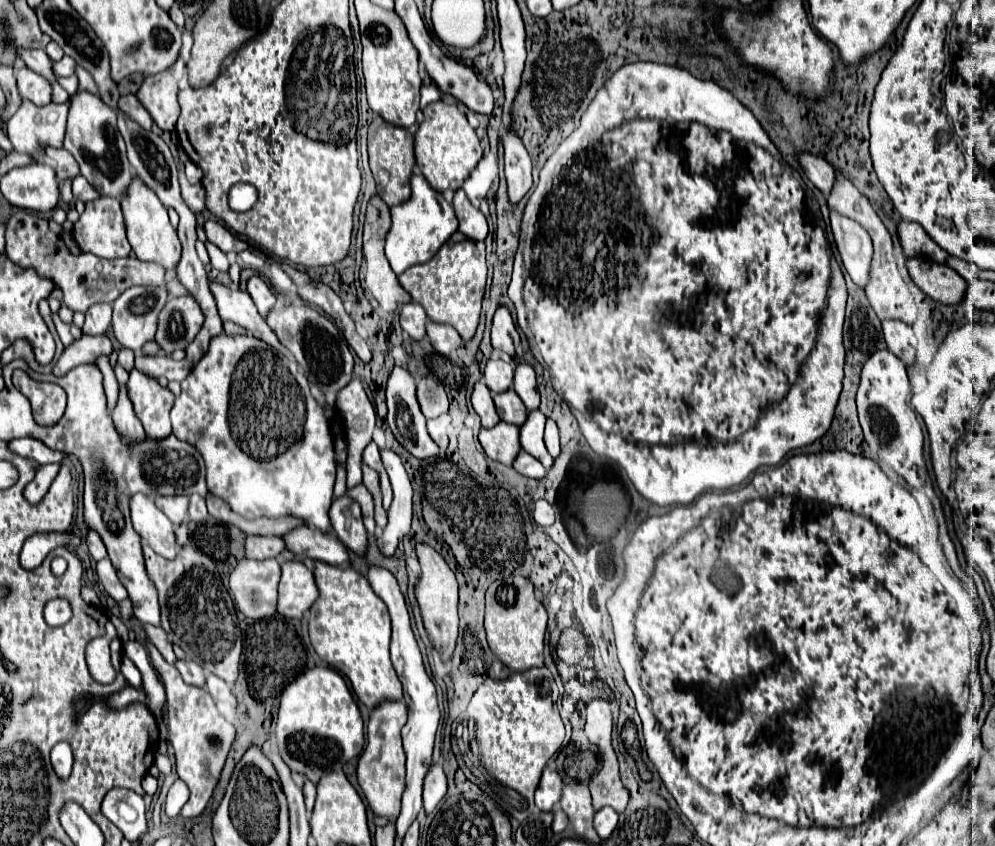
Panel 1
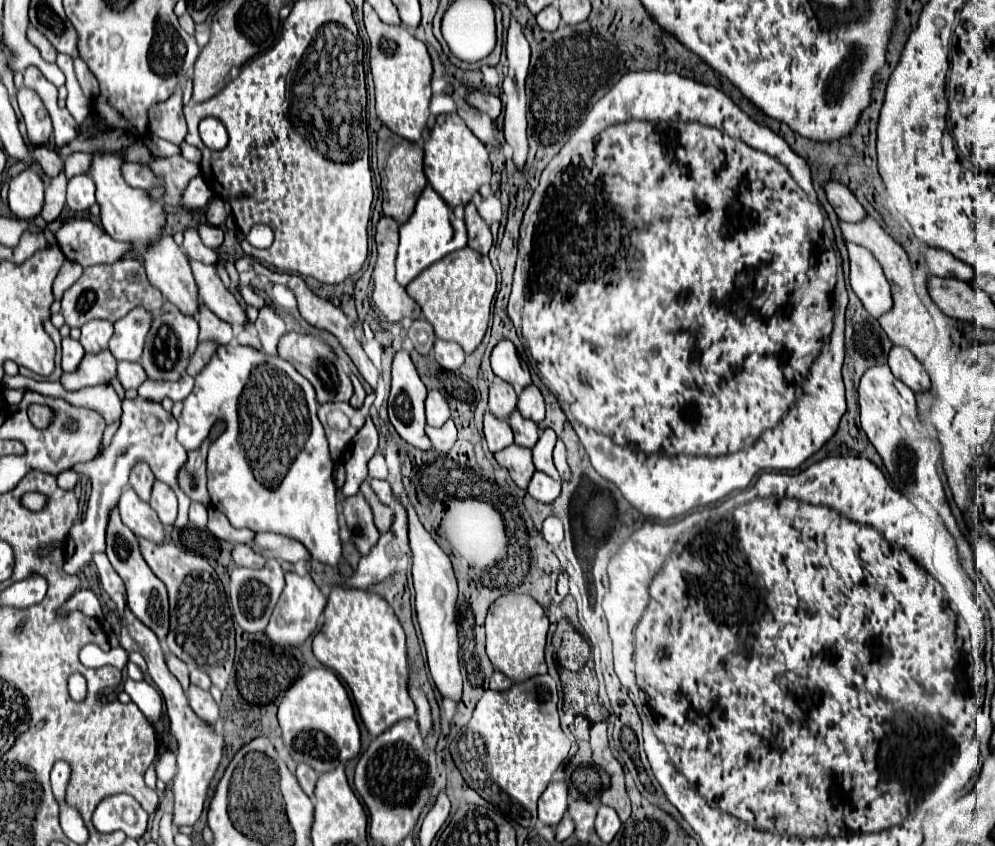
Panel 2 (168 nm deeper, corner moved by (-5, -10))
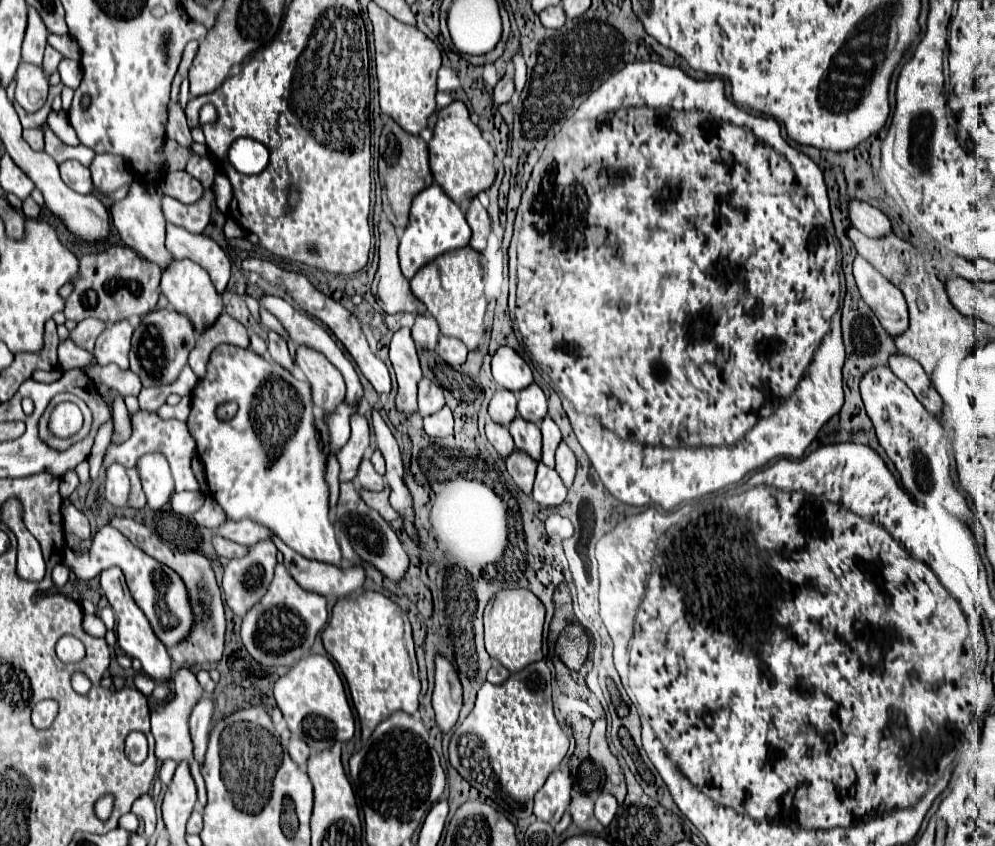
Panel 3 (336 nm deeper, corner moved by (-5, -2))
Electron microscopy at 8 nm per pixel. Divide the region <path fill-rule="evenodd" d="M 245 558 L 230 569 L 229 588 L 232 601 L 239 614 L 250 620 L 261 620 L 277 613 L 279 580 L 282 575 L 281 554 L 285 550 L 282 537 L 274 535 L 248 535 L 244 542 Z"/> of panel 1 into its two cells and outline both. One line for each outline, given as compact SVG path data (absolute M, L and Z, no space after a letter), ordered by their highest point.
M248 535L244 542L245 558L254 560L265 560L279 558L285 545L282 537L274 535Z
M243 558L230 569L228 592L231 593L232 601L239 614L243 614L250 620L261 620L277 613L278 586L282 575L280 564L279 558L261 561Z

